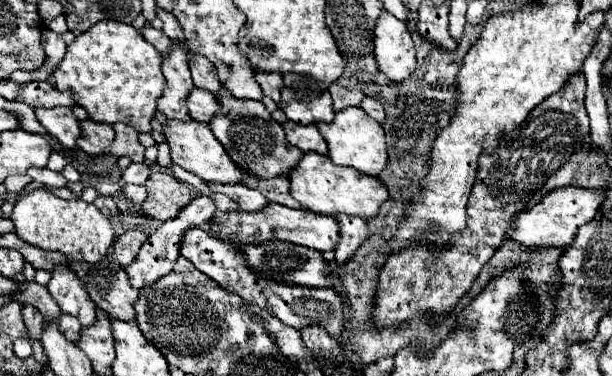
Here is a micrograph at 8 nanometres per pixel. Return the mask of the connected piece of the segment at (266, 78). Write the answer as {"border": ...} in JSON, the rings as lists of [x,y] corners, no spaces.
{"border":[[[256,72],[256,80],[262,86],[262,92],[272,96],[276,102],[280,102],[280,86],[282,86],[282,74],[278,72]]]}

